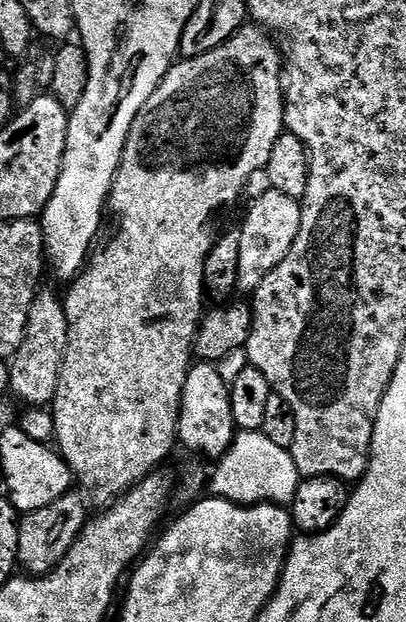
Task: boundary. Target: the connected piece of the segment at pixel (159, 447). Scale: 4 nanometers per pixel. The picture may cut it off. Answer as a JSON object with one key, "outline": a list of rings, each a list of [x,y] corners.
{"outline":[[[256,24],[240,26],[219,48],[211,48],[203,56],[181,58],[174,61],[165,73],[165,79],[155,88],[151,100],[143,104],[141,114],[135,116],[131,124],[131,132],[127,136],[127,144],[123,148],[121,163],[109,193],[107,214],[113,217],[113,231],[109,235],[98,237],[89,261],[84,270],[72,279],[69,291],[64,292],[63,301],[69,321],[69,339],[65,355],[62,356],[61,375],[58,380],[58,391],[51,403],[51,413],[55,420],[55,446],[60,456],[69,465],[76,485],[82,491],[93,490],[93,498],[98,507],[104,508],[117,501],[133,486],[141,483],[154,470],[164,467],[173,446],[178,445],[177,425],[179,424],[181,397],[187,383],[191,363],[194,361],[193,341],[201,326],[203,311],[206,309],[207,295],[203,280],[203,264],[209,254],[211,237],[209,238],[209,221],[220,206],[233,202],[241,194],[245,181],[252,174],[260,175],[265,169],[267,160],[271,160],[271,148],[275,148],[275,140],[285,130],[285,92],[281,89],[283,73],[283,54],[278,43],[266,31]]]}

